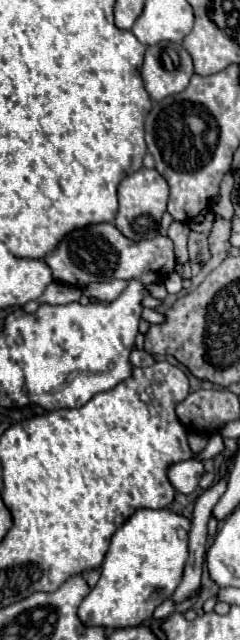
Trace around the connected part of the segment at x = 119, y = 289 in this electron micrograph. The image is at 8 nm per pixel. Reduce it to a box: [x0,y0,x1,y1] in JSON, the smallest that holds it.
[85,279,127,301]

